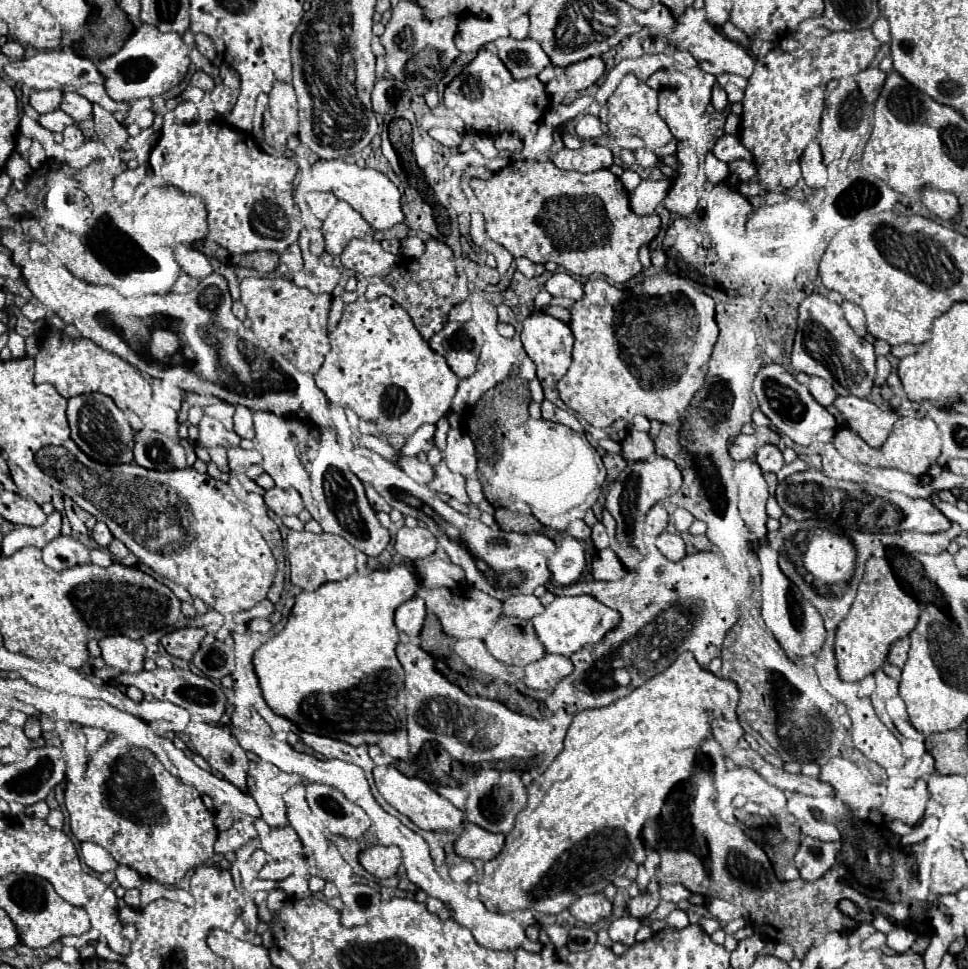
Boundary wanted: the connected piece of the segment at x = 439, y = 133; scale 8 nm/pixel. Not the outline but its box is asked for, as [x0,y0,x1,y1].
[427,126,459,160]

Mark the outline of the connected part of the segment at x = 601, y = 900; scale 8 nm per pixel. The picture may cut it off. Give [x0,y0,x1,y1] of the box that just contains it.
[569,894,611,924]

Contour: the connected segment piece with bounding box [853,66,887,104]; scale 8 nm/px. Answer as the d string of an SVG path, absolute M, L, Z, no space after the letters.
M869 66L869 68L865 68L863 72L855 74L853 80L855 80L855 84L859 86L859 90L863 92L865 100L867 100L869 104L873 104L873 102L877 100L877 96L879 96L879 90L881 90L881 86L883 86L883 82L885 82L885 76L887 76L887 74L885 74L881 68Z

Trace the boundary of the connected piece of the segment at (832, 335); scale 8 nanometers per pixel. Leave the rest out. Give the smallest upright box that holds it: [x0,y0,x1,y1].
[791,292,873,398]

